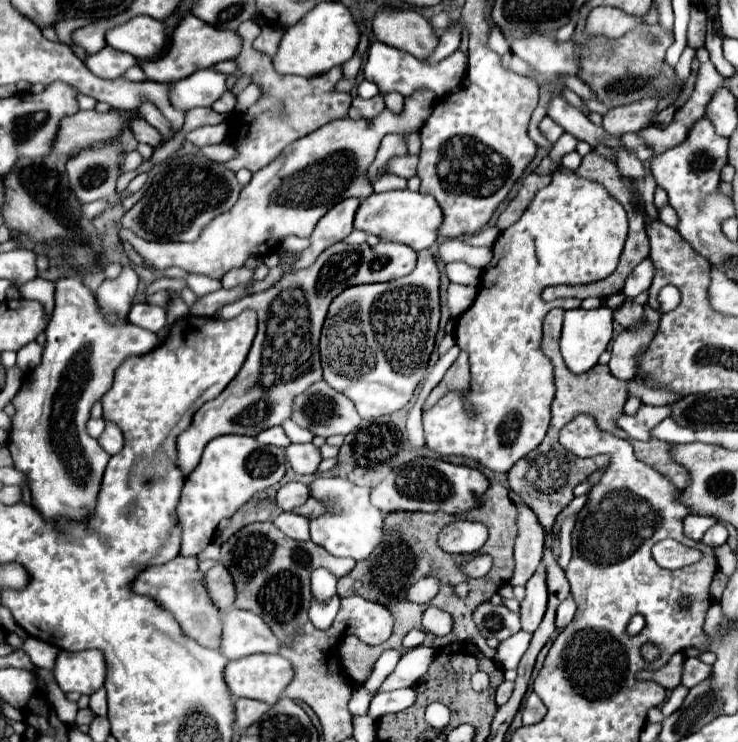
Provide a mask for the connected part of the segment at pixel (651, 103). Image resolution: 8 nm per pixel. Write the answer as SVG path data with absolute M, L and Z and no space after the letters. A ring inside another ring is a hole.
M643 99L631 105L609 109L607 115L603 115L603 129L613 135L621 135L627 131L641 131L653 125L655 113L657 113L655 99Z

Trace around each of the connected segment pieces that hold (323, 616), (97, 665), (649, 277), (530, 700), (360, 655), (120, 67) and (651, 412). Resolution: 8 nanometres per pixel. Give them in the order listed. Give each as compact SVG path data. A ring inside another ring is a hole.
M333 595L331 599L319 601L319 599L311 599L311 609L309 609L309 619L317 629L329 629L337 611L339 611L339 595Z
M59 651L53 667L57 685L65 691L91 695L99 691L107 677L107 663L103 651Z
M647 257L643 259L635 269L633 273L627 277L627 283L625 283L625 297L627 299L633 299L637 297L641 291L647 291L651 281L653 281L653 275L655 275L655 267L653 267L653 261Z
M531 693L527 697L527 703L525 703L525 709L523 709L523 725L533 725L533 723L539 723L547 713L547 707L543 705L543 701L539 699L537 693Z
M350 635L343 638L342 643L340 642L338 654L347 675L357 683L365 683L373 671L375 661L385 649L387 649L385 645L377 647L363 645L357 636Z
M105 47L95 55L89 55L85 61L91 73L95 73L101 79L117 79L121 77L129 67L137 65L137 59L133 55L127 55L123 51L117 51L113 47Z
M641 405L637 409L635 415L621 415L617 419L617 425L627 431L627 435L631 439L639 439L639 441L649 441L651 439L651 431L657 423L661 423L665 417L671 414L669 405L661 407L651 407L651 405Z

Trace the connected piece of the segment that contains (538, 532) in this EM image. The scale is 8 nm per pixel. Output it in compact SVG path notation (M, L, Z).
M519 505L519 537L515 543L515 575L511 585L525 585L527 579L537 571L545 549L545 529L539 525L537 517L527 505Z

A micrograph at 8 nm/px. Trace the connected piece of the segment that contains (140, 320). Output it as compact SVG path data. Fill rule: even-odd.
M135 303L129 311L129 321L147 331L159 333L167 323L167 315L165 315L163 307L149 305L149 303Z

